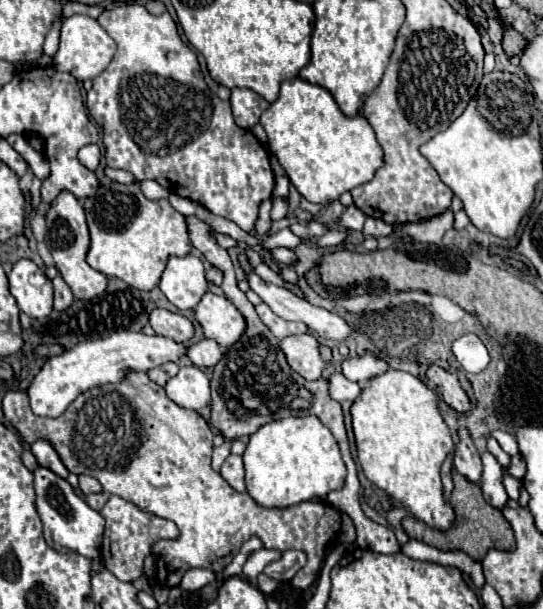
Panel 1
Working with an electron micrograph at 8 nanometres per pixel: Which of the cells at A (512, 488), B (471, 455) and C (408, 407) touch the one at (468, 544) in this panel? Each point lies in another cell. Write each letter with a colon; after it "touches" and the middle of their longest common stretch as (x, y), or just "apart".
A: apart
B: touches (466, 477)
C: touches (432, 527)

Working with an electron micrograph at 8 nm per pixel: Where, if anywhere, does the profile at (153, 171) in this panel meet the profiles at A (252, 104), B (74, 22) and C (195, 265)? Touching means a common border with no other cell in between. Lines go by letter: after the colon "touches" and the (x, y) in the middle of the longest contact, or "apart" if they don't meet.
A: touches (233, 118)
B: touches (113, 41)
C: apart

